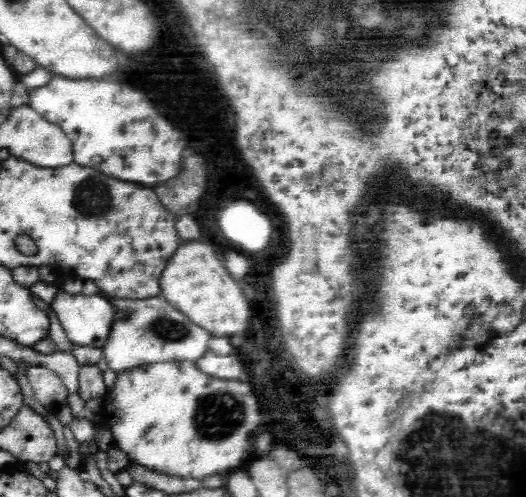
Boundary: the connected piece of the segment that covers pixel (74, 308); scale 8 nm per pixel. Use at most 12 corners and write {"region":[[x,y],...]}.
{"region":[[57,291],[68,339],[102,349],[119,308],[104,294]]}

